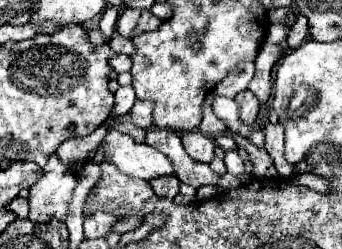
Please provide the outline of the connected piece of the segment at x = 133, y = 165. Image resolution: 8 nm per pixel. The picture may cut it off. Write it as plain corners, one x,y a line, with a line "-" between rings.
109,130
107,136
101,142
103,148
103,160
115,164
121,172
133,178
159,178
159,176
173,176
173,164
151,148
149,144
137,144
131,136

